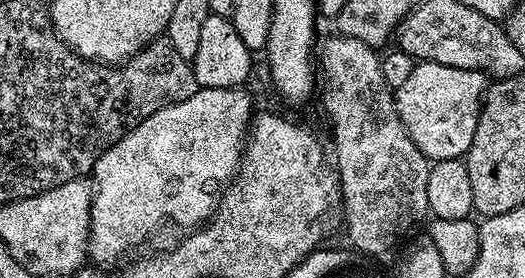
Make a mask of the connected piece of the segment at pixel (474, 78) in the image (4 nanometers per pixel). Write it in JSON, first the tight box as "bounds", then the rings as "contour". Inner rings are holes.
{"bounds":[394,61,488,163],"contour":[[[419,61],[415,64],[413,74],[401,86],[394,88],[395,108],[401,117],[401,125],[405,125],[409,137],[413,137],[413,145],[421,149],[428,161],[440,163],[446,159],[463,159],[466,156],[469,145],[473,145],[473,133],[477,133],[479,109],[488,86],[488,76],[480,71],[453,69],[449,65]]]}

